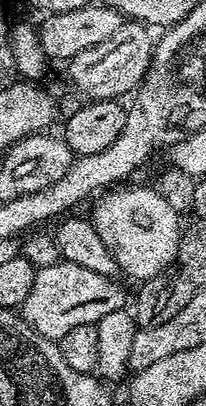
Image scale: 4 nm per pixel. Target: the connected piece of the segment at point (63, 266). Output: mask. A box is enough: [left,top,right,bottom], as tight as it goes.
[18,259,125,342]

